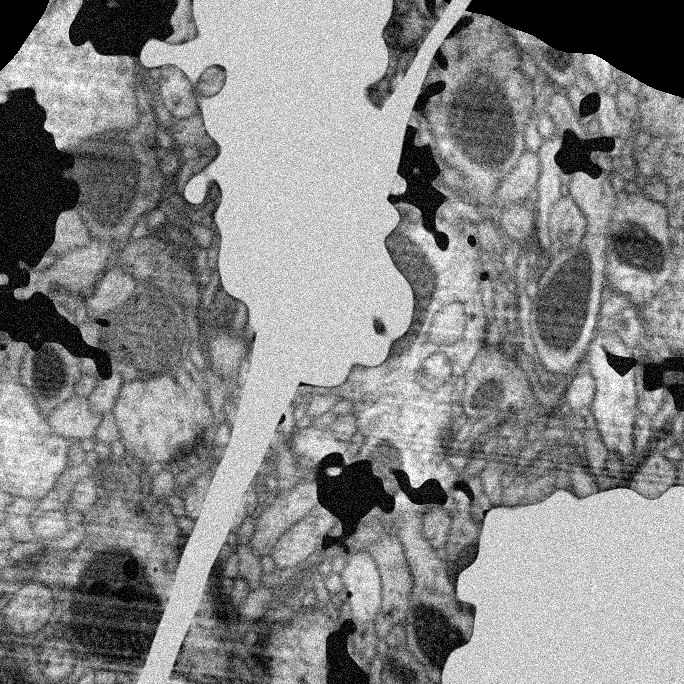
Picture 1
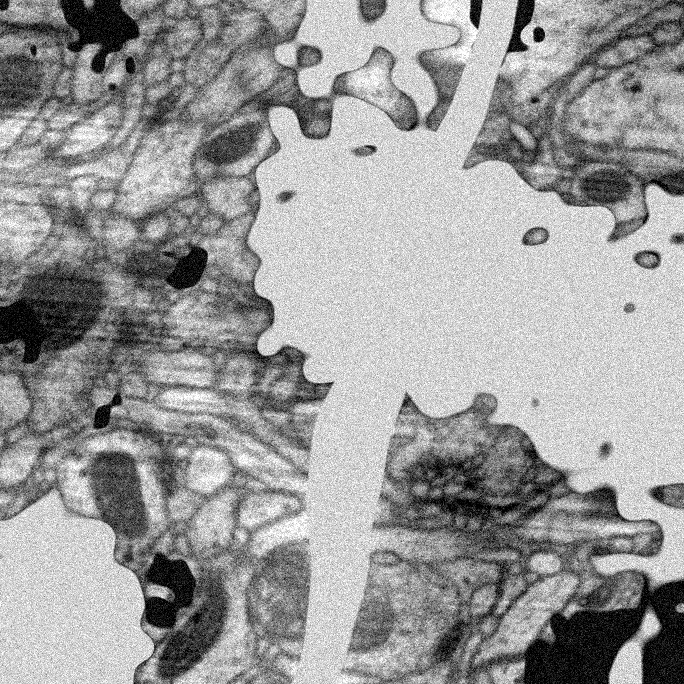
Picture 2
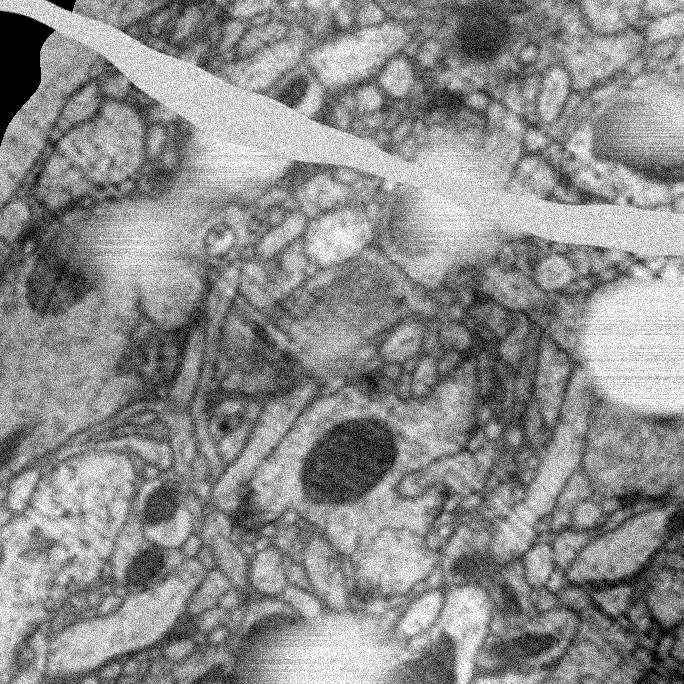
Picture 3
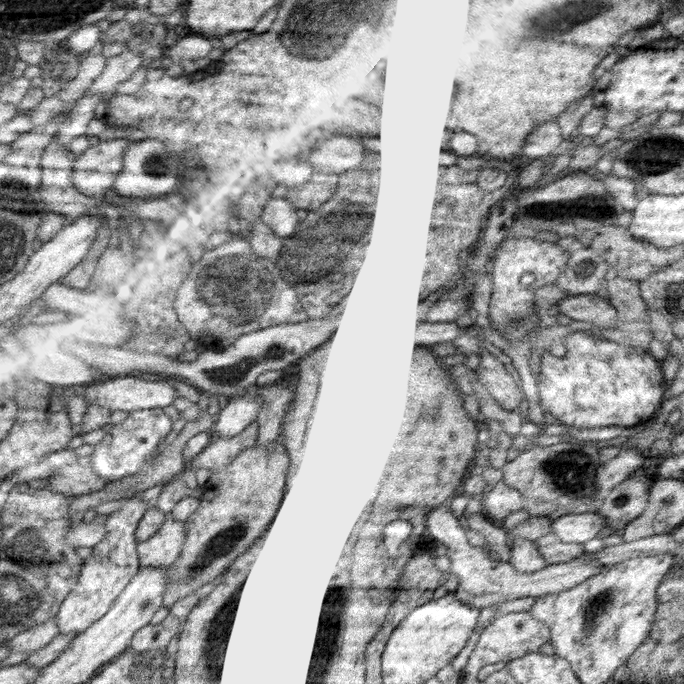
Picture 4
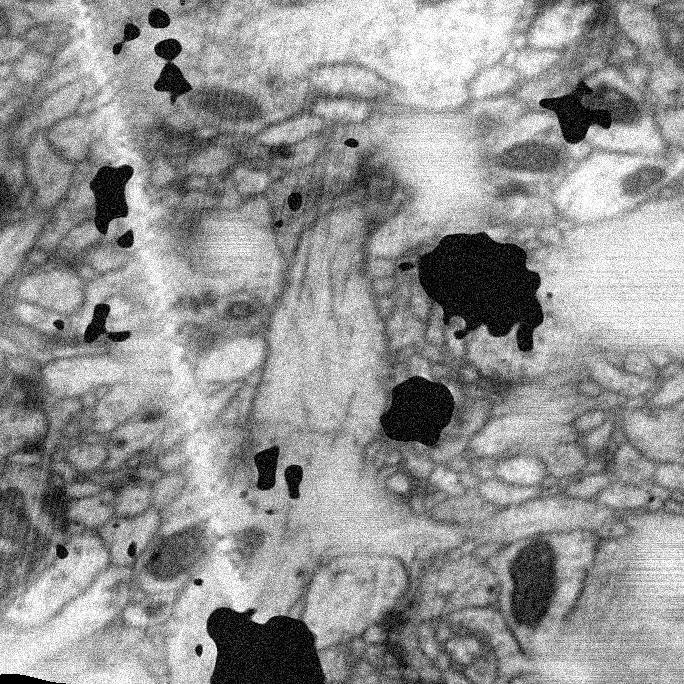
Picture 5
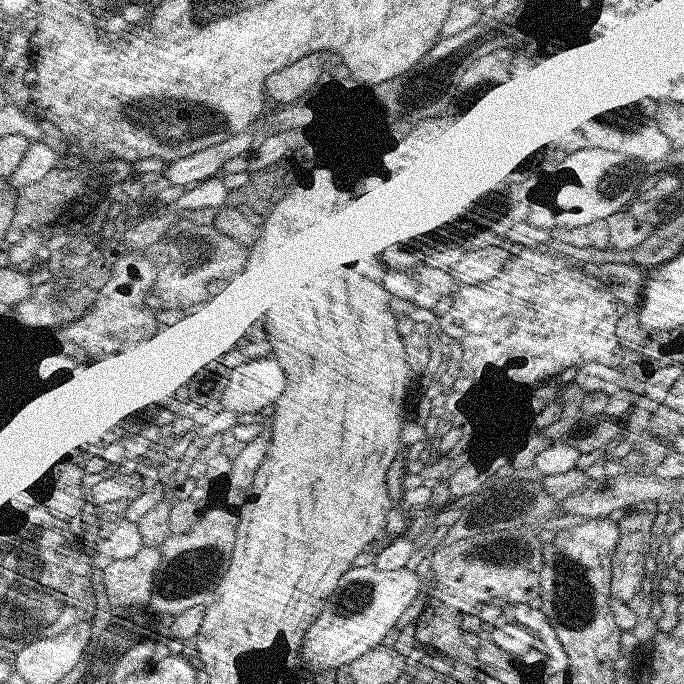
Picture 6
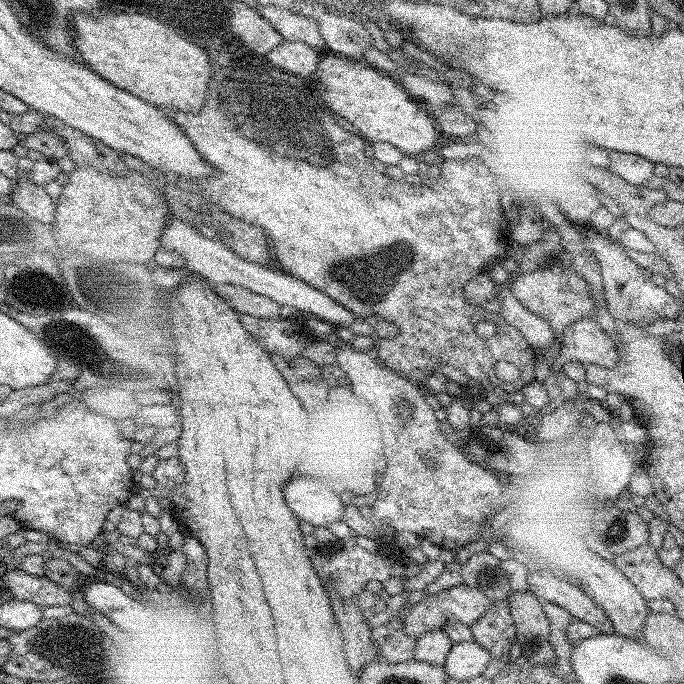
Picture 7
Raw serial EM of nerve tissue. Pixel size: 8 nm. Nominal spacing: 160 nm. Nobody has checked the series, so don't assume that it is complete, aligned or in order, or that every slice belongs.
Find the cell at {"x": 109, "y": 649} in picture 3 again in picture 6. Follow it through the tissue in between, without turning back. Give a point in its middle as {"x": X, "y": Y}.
{"x": 589, "y": 186}

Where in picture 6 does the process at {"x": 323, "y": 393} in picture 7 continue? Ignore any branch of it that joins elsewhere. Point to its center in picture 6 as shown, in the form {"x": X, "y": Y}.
{"x": 231, "y": 223}

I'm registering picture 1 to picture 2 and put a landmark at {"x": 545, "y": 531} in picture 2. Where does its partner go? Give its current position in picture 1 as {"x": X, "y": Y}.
{"x": 557, "y": 370}

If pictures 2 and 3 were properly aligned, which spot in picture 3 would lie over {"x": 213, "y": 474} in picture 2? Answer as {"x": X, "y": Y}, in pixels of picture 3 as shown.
{"x": 569, "y": 278}

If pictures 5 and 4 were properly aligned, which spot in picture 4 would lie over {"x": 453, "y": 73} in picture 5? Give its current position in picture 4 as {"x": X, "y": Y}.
{"x": 528, "y": 127}

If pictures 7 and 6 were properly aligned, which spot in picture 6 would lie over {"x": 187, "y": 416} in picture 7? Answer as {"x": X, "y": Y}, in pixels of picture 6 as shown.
{"x": 387, "y": 285}

